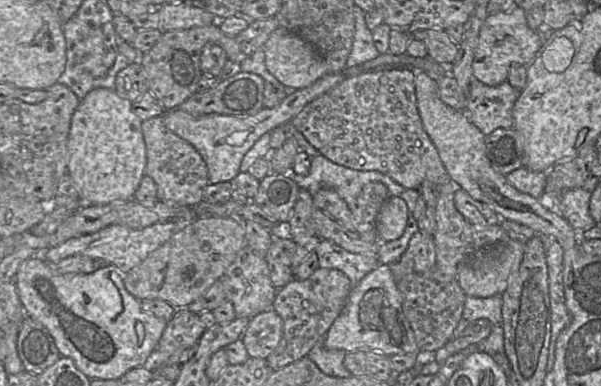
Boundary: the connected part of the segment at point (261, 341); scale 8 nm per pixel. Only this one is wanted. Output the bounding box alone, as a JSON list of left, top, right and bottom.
[241,309,283,359]

